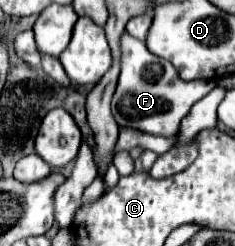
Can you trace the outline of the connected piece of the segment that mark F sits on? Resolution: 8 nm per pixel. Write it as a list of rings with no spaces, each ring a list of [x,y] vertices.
[[[127,32],[123,34],[123,38],[119,38],[119,48],[121,74],[111,102],[111,110],[119,128],[133,128],[167,138],[175,136],[179,132],[181,118],[191,110],[191,106],[217,86],[215,80],[181,80],[171,62],[151,54],[141,40],[131,38]]]

